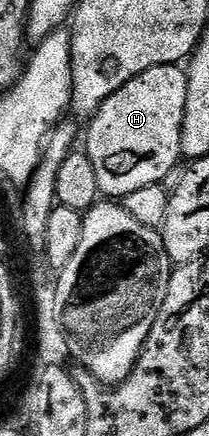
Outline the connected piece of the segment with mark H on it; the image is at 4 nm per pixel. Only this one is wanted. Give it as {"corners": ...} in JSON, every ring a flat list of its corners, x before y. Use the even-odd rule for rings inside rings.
{"corners":[[180,65,150,67,114,91,91,118,86,152,105,198,123,199,130,191,167,182,176,164,181,164,187,82,187,72]]}

